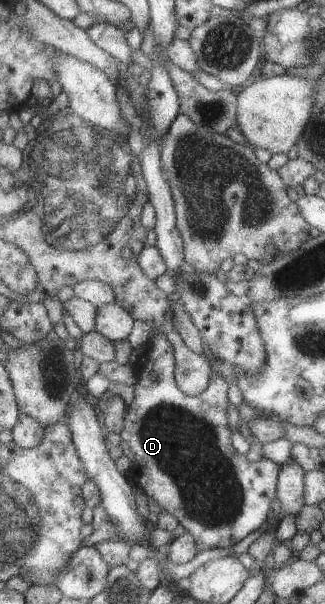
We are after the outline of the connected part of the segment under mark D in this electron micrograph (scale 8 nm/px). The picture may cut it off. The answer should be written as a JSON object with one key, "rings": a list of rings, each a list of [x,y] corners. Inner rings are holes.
{"rings":[[[154,333],[152,340],[145,349],[145,353],[141,355],[142,361],[139,361],[132,370],[132,375],[135,377],[134,385],[134,399],[132,403],[127,407],[127,417],[125,417],[125,429],[119,433],[122,438],[119,445],[124,451],[124,455],[130,459],[131,466],[127,471],[127,476],[131,478],[131,482],[142,489],[142,492],[147,496],[153,498],[157,504],[163,507],[163,512],[166,511],[170,515],[176,516],[181,521],[182,529],[188,530],[192,535],[195,535],[197,543],[199,543],[199,549],[226,549],[231,548],[233,545],[237,545],[239,541],[243,541],[249,533],[253,533],[255,529],[259,529],[263,523],[268,519],[271,512],[271,505],[273,505],[273,499],[278,495],[279,475],[281,472],[281,466],[277,465],[275,461],[270,461],[265,457],[259,462],[251,462],[247,457],[237,449],[235,449],[232,442],[232,429],[229,426],[229,415],[227,409],[231,404],[229,393],[230,385],[225,381],[225,377],[217,371],[212,373],[212,381],[209,388],[201,395],[190,395],[184,393],[178,385],[176,379],[176,357],[175,347],[170,343],[170,340],[163,334]]]}

